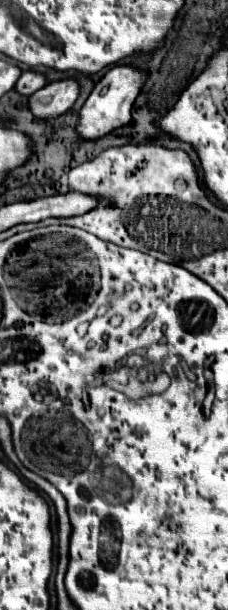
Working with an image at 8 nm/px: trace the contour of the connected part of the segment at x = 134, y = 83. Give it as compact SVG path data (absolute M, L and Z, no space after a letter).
M130 65L112 67L100 79L100 83L94 87L94 91L86 99L84 107L80 109L80 119L78 119L78 125L76 125L76 135L82 141L96 141L96 139L112 133L114 129L128 125L132 121L132 117L130 117L132 103L134 103L136 95L140 93L140 87L144 85L144 81L146 81L146 71L140 69L140 67L130 67Z

